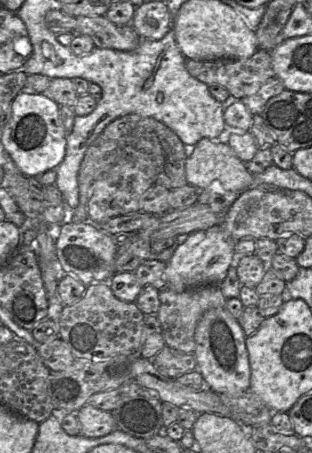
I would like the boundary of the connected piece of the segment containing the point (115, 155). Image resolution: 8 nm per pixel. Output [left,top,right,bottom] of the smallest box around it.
[72,114,188,222]

